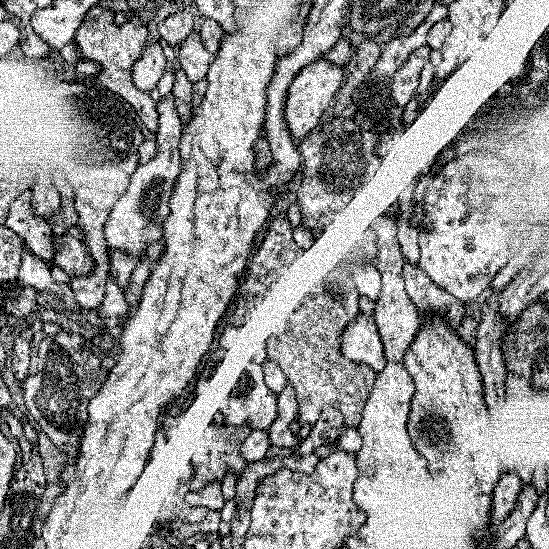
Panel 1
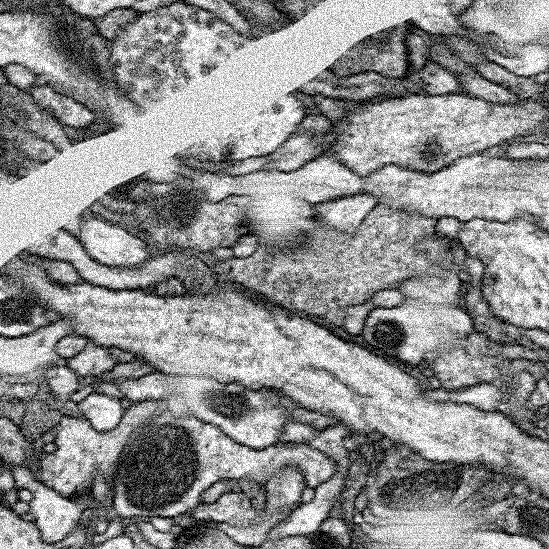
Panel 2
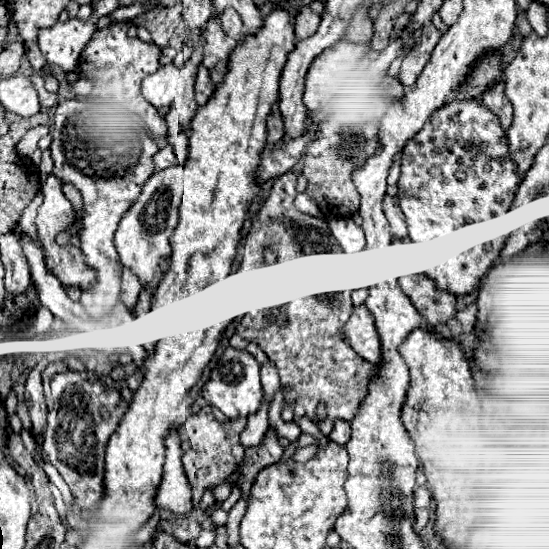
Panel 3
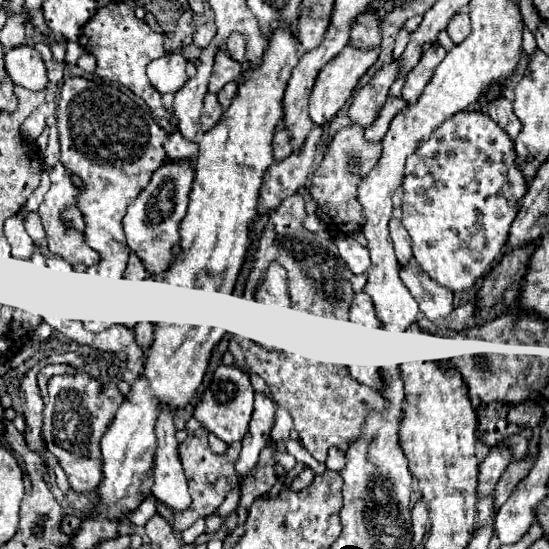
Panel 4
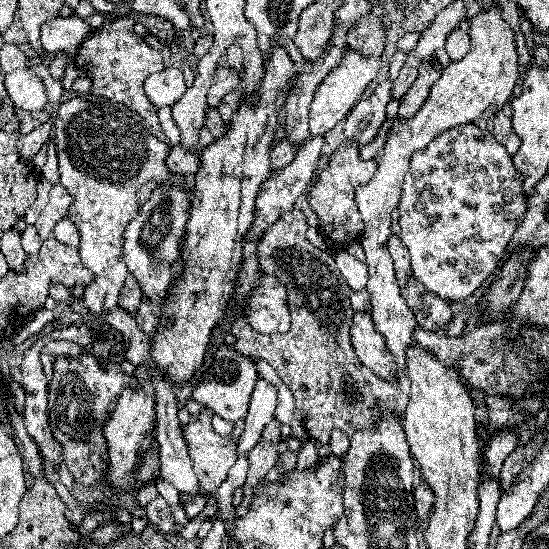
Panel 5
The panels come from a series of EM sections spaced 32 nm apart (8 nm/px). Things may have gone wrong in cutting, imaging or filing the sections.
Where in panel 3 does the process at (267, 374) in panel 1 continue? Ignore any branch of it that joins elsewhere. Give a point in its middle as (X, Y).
(271, 380)

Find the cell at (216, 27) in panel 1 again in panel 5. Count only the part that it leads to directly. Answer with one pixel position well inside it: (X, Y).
(235, 54)

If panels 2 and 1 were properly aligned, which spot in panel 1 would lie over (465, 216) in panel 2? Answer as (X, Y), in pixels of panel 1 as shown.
(359, 460)

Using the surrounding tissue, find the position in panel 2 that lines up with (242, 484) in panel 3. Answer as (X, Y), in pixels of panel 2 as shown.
(511, 332)

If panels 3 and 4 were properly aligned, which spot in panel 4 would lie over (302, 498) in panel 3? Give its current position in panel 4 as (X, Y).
(296, 526)

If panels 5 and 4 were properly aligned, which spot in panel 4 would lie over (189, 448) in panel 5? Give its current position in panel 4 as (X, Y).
(186, 468)

